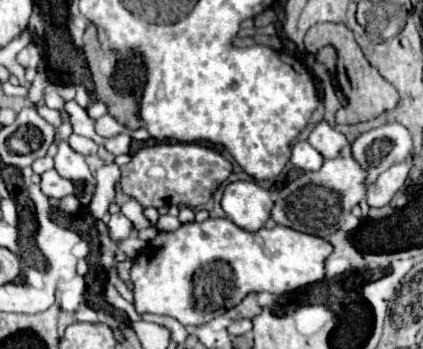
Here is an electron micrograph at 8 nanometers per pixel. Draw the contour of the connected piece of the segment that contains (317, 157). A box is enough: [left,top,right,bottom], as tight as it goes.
[291,141,323,171]

